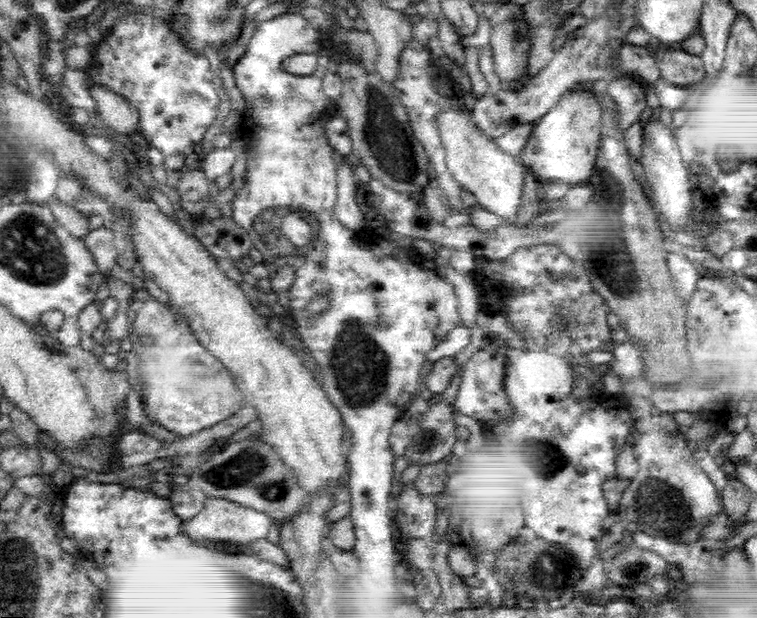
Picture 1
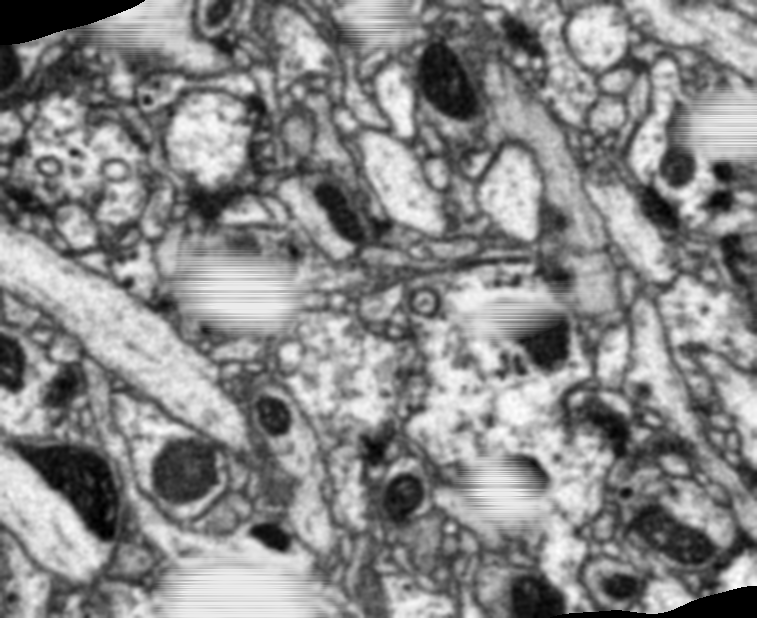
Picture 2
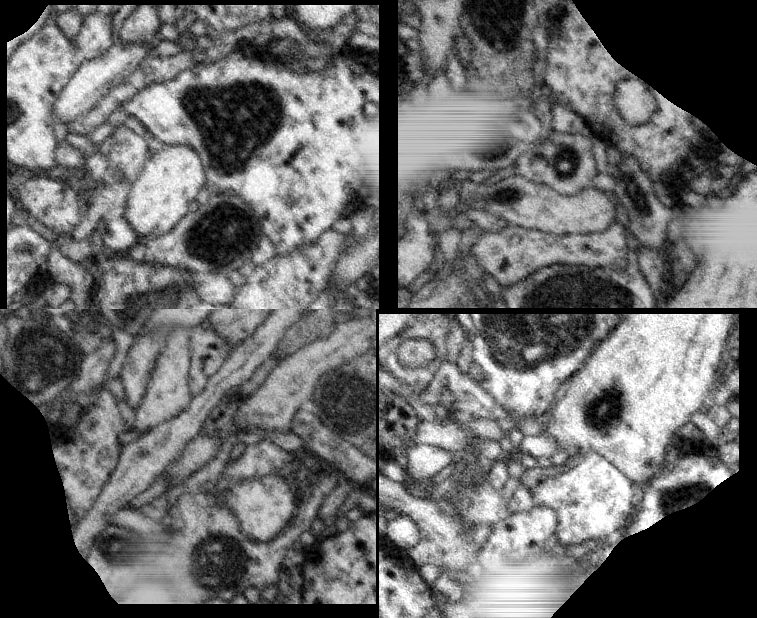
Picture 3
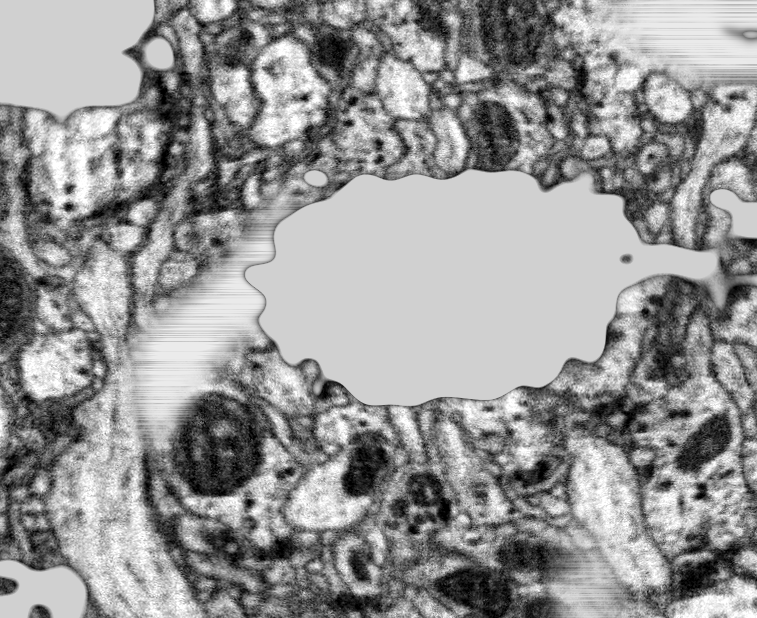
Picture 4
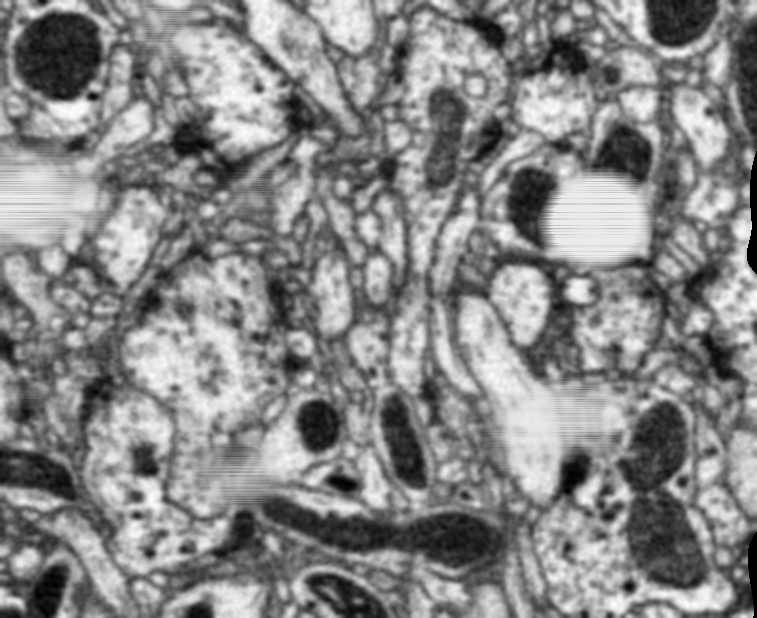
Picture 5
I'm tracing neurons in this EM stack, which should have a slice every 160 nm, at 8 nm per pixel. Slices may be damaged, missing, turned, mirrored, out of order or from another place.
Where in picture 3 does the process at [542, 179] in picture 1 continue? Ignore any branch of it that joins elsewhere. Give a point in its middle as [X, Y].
[172, 177]

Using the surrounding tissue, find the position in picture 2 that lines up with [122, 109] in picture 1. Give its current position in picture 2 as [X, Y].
[63, 201]

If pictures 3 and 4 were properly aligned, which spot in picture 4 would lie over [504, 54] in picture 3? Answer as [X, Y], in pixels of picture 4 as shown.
[465, 574]

